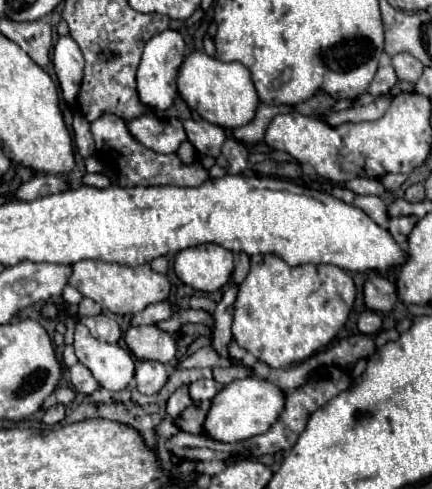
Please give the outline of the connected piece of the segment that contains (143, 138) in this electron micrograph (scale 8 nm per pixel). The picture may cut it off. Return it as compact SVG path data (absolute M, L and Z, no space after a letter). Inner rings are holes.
M145 114L131 120L129 130L143 146L161 154L177 152L181 142L187 140L179 118L157 118L155 114Z

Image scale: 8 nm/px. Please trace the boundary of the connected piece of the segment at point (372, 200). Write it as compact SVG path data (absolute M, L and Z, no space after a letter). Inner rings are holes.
M355 196L353 204L357 208L361 208L373 222L377 222L379 226L385 228L387 220L389 220L389 214L387 214L385 202L379 196Z

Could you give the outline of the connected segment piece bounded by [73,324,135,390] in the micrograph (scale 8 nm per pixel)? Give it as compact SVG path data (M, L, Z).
M77 324L75 326L75 342L73 342L73 348L75 348L75 354L77 354L79 362L91 370L93 378L103 388L107 388L107 390L123 390L133 380L135 364L133 364L131 354L125 348L121 348L119 344L107 344L107 342L95 340L83 324Z

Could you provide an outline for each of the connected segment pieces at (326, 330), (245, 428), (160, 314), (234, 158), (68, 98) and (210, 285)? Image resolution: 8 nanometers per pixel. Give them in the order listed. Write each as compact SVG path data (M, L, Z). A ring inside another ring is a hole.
M251 256L251 270L239 284L233 310L233 340L271 368L285 368L327 346L347 322L355 302L353 278L331 264L287 266L281 258Z
M243 378L233 380L221 388L221 394L213 398L211 410L203 422L203 432L217 442L239 442L263 434L277 420L283 410L283 392L267 380L261 378Z
M155 302L155 304L149 304L145 310L137 312L133 318L131 318L131 324L133 326L143 326L143 324L157 324L161 320L167 320L171 316L171 308L167 302Z
M228 137L223 144L223 156L229 163L229 174L241 174L247 168L249 152L243 143Z
M61 36L53 48L53 66L61 86L63 100L75 110L77 94L83 80L83 56L77 42L71 36Z
M201 244L181 250L173 268L183 284L195 290L215 292L231 278L233 254L217 244Z

